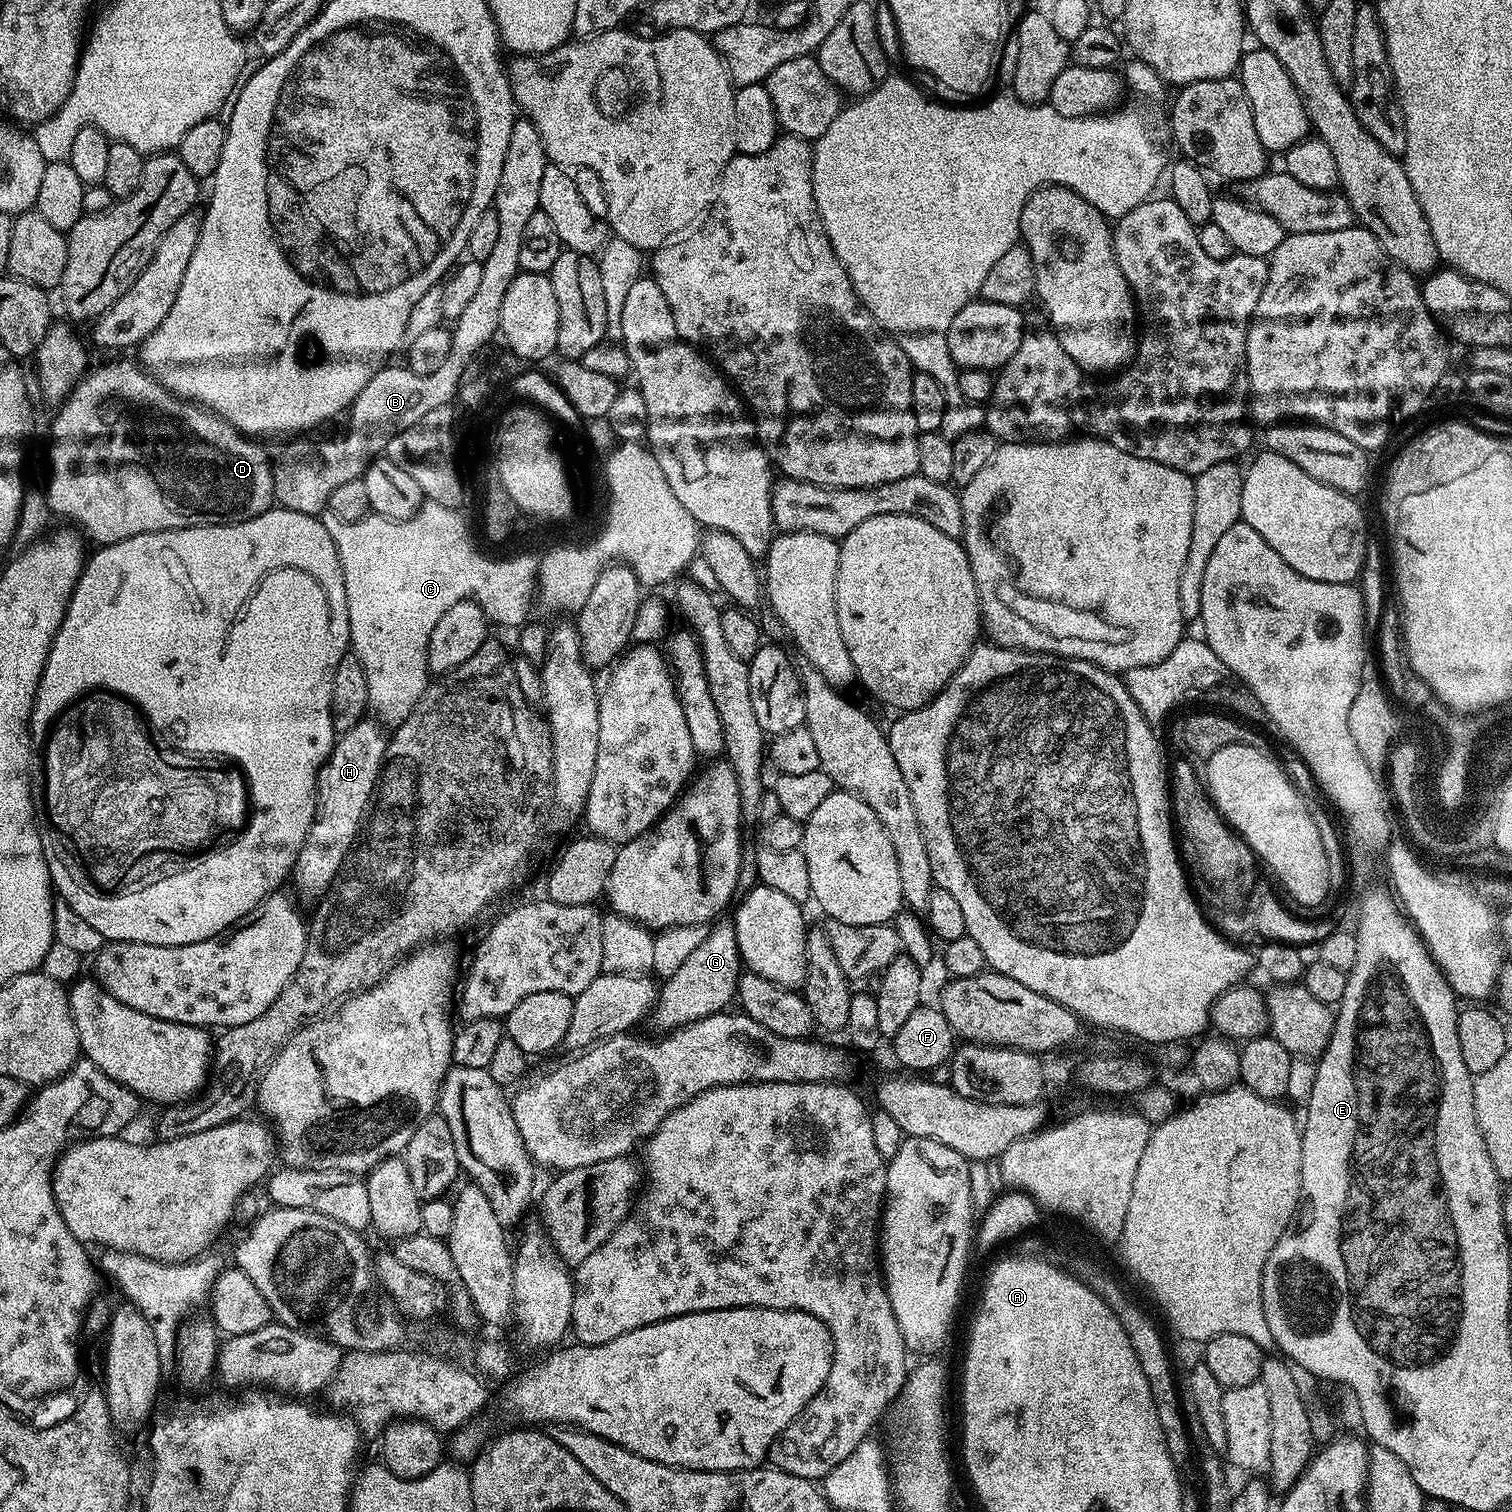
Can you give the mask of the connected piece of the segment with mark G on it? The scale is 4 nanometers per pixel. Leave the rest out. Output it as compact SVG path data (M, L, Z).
M732 922L720 923L713 923L707 929L709 932L697 939L694 950L680 962L677 972L663 981L658 998L658 1013L665 1029L693 1024L695 1020L725 1011L731 1005L728 1003L736 1000L736 987L742 971L736 926Z

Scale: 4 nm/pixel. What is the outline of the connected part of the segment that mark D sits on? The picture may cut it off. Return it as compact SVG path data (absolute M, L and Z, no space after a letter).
M135 359L133 360L116 360L113 364L104 364L101 368L94 370L92 368L87 375L78 379L68 395L60 400L56 408L58 409L56 417L52 420L52 429L48 432L48 468L52 471L48 476L48 488L46 487L46 503L49 513L53 517L61 516L62 519L77 524L93 540L93 545L103 546L116 544L120 540L134 538L138 534L146 534L147 532L161 532L175 528L202 526L203 524L246 522L273 507L273 461L270 456L268 460L267 450L260 445L263 443L238 431L234 425L226 422L207 407L176 395L169 388L164 387L155 375L149 374Z

